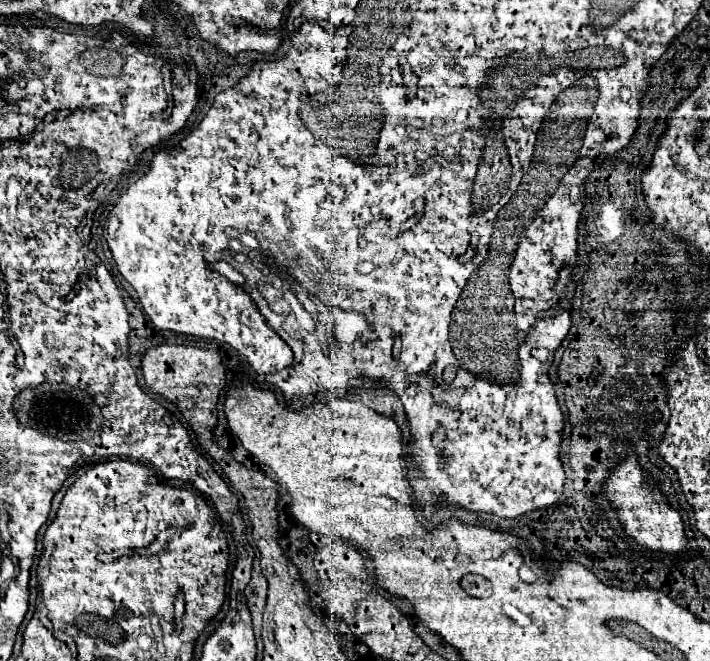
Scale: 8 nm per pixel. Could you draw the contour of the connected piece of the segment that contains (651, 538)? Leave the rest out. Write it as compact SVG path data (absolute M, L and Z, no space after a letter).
M630 455L626 463L616 467L616 471L611 471L610 479L604 483L602 492L612 501L618 519L630 537L650 549L676 553L688 543L680 513L668 505L668 501L660 495L654 478L649 477L634 459L636 457Z

